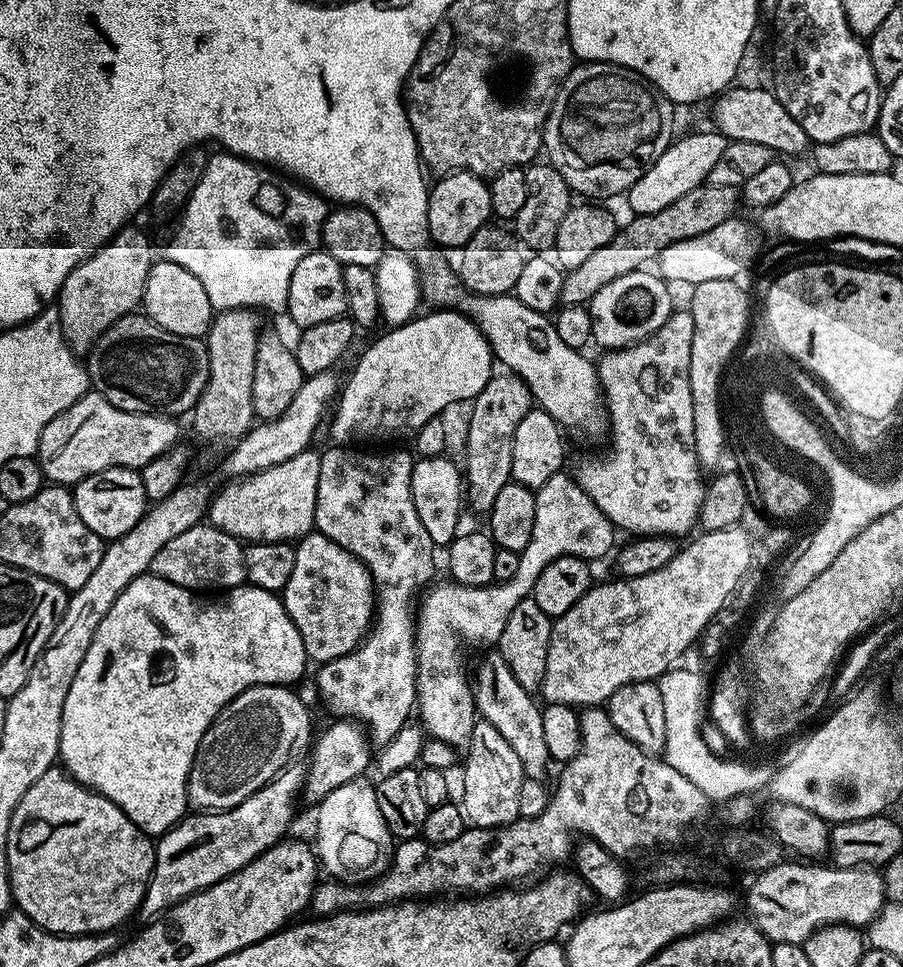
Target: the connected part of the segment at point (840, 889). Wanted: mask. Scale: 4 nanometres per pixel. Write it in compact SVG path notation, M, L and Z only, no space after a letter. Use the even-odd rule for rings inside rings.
M781 862L766 871L759 873L756 880L748 888L748 908L751 919L760 933L772 944L803 945L810 934L825 924L850 924L853 926L867 926L875 920L876 915L883 910L886 903L884 898L884 878L879 871L862 868L838 868L827 866L819 868L816 862L796 862L788 864Z

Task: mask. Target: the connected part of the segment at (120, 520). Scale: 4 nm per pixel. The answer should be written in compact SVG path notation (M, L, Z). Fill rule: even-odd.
M107 468L98 474L90 474L75 485L72 497L82 522L108 542L127 534L144 516L150 504L140 472L134 468Z

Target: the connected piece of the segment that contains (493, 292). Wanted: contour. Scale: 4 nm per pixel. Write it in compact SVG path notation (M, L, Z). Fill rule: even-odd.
M492 227L480 228L460 248L447 249L446 259L467 291L478 296L507 296L515 289L522 275L526 252L515 235L504 229L507 227Z

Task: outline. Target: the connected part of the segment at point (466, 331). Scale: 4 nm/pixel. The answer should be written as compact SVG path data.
M428 310L428 313L417 315L415 318L407 320L404 324L397 324L387 329L388 333L385 336L380 336L360 357L356 360L356 365L352 368L352 373L349 374L348 380L343 381L342 387L338 392L338 399L334 404L334 411L332 416L332 436L337 445L348 446L353 442L360 442L356 440L368 440L373 436L376 440L396 440L399 436L408 436L408 438L415 437L416 431L422 426L426 426L426 422L437 419L441 414L447 410L451 404L460 404L465 402L471 402L475 400L476 396L486 386L486 382L490 382L494 375L494 357L492 354L492 348L488 344L488 340L482 334L482 330L479 326L472 321L469 316L464 315L459 310Z

